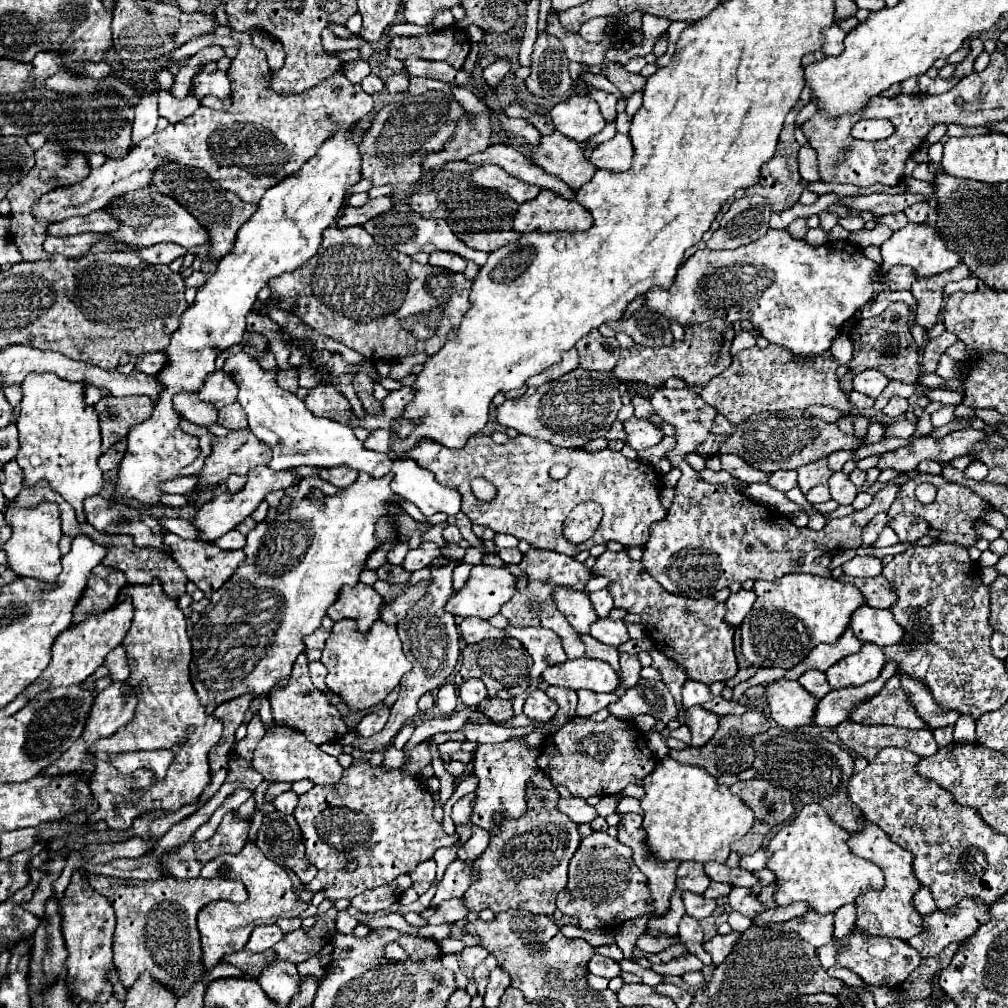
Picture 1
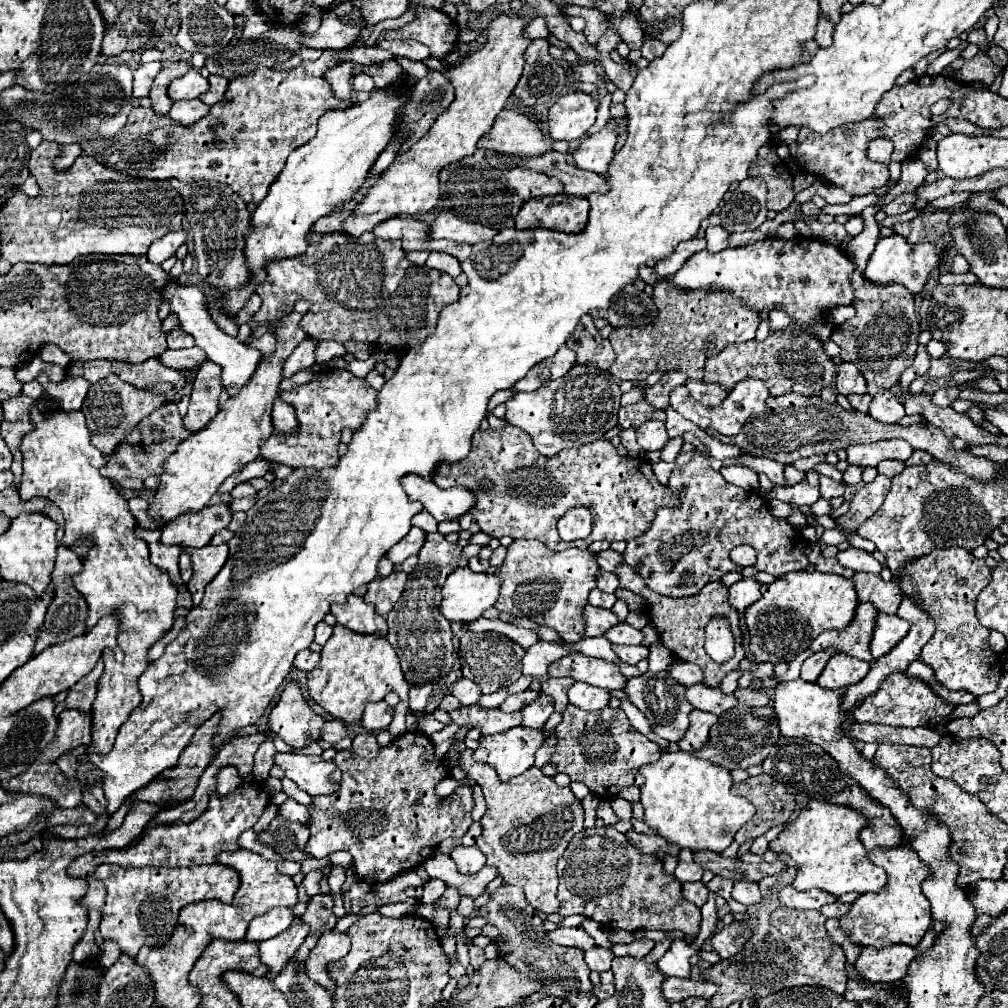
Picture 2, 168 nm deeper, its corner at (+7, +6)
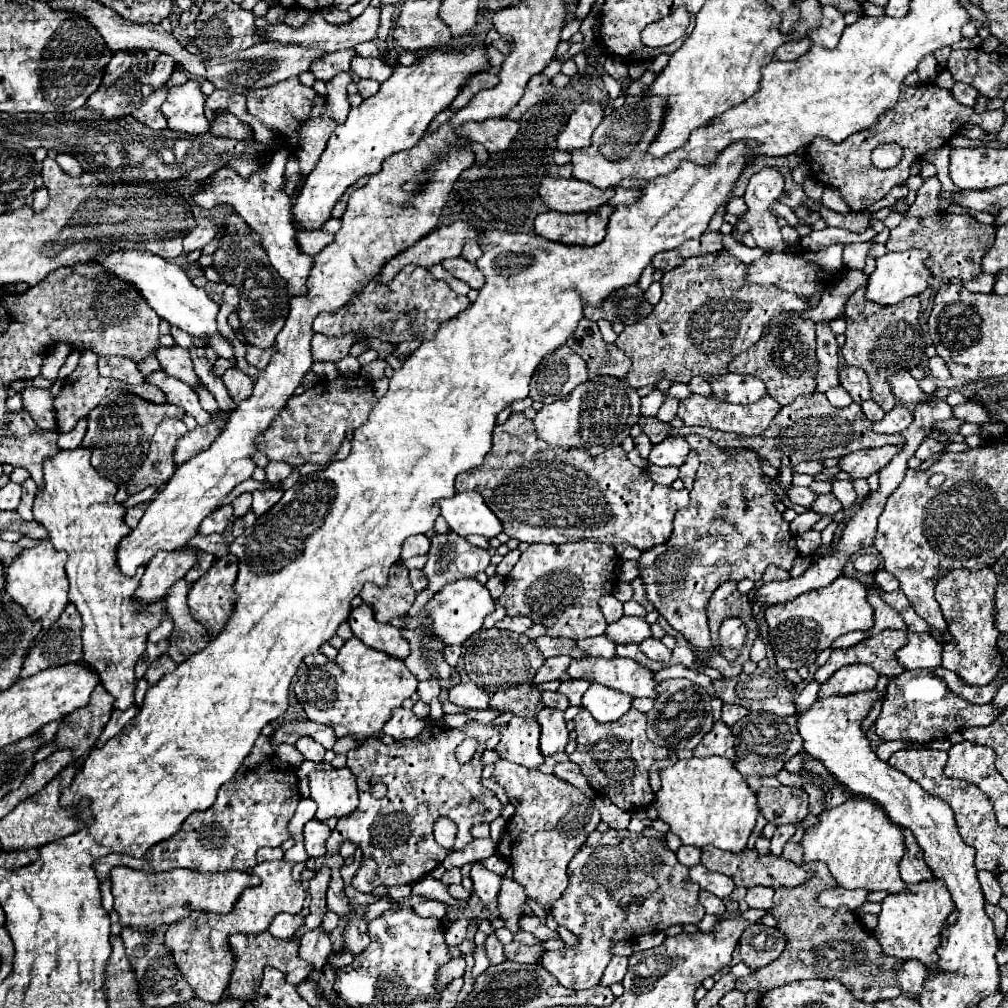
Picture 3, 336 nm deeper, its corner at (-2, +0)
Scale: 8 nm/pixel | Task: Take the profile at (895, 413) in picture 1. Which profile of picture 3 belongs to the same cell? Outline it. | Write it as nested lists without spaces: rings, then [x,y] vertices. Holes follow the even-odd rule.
[[[895,404],[883,420],[875,422],[875,432],[879,434],[897,434],[897,432],[903,432],[907,430],[907,426],[911,426],[913,422],[913,414],[911,410],[905,406],[905,404]]]

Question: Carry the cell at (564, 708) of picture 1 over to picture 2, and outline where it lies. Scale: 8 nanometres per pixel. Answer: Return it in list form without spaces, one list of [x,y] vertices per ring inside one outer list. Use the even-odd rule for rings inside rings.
[[[548,678],[542,682],[542,692],[550,694],[554,698],[554,710],[556,712],[564,712],[564,708],[568,706],[568,690],[574,684],[572,678]]]

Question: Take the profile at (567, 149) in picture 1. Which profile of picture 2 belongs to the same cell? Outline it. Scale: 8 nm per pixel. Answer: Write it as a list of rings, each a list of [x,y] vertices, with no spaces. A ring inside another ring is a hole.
[[[502,110],[492,128],[478,140],[478,148],[518,156],[542,156],[552,150],[552,140],[544,138],[528,116],[514,110]]]

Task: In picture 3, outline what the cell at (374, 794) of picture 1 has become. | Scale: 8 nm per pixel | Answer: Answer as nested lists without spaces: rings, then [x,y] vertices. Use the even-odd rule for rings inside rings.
[[[467,722],[461,728],[441,728],[431,724],[411,740],[387,746],[371,736],[365,738],[361,746],[347,752],[347,768],[357,778],[361,800],[355,812],[339,818],[325,848],[327,854],[339,854],[343,842],[353,842],[361,850],[363,862],[353,878],[353,886],[359,892],[373,892],[377,886],[391,888],[395,884],[411,884],[437,868],[449,854],[449,850],[435,842],[433,824],[437,818],[449,816],[449,820],[457,824],[453,850],[459,850],[473,840],[471,828],[475,824],[493,822],[501,814],[503,804],[491,790],[479,784],[483,770],[479,758],[485,752],[487,738],[495,732],[493,726],[479,722]],[[467,736],[477,738],[479,748],[471,762],[459,764],[455,748]],[[379,782],[387,786],[385,798],[375,798],[371,794],[371,784]]]

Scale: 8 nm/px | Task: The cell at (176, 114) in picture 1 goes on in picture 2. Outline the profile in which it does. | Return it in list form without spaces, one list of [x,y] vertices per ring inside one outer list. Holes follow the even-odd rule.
[[[198,98],[196,100],[180,100],[180,102],[174,102],[168,116],[180,124],[186,124],[186,126],[194,126],[200,118],[208,116],[210,112],[210,106],[200,102]]]

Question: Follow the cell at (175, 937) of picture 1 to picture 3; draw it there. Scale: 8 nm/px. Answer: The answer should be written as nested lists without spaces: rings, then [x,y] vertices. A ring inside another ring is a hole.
[[[131,868],[111,870],[111,890],[115,896],[115,912],[119,912],[119,924],[123,928],[137,928],[153,934],[163,926],[173,926],[181,918],[195,910],[201,912],[231,912],[243,890],[257,886],[261,880],[249,872],[195,872],[189,868],[177,868],[167,872],[143,872]]]

